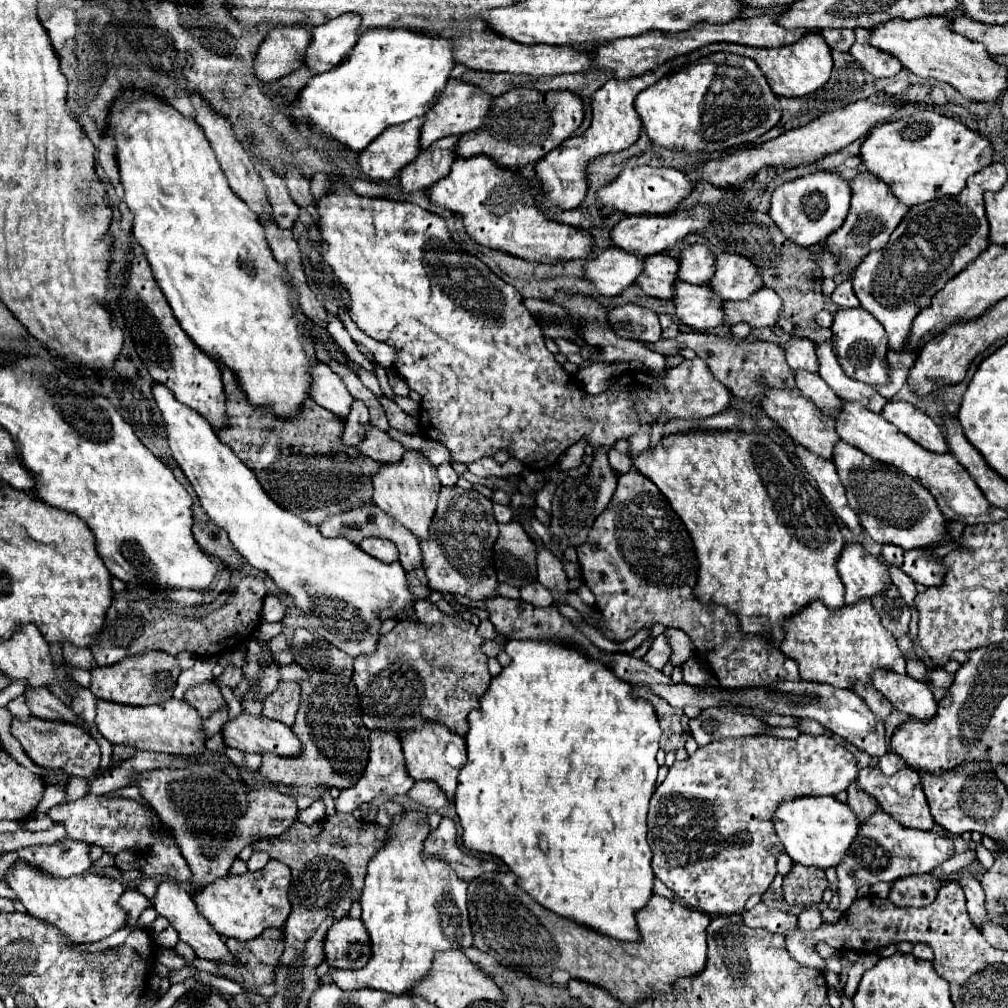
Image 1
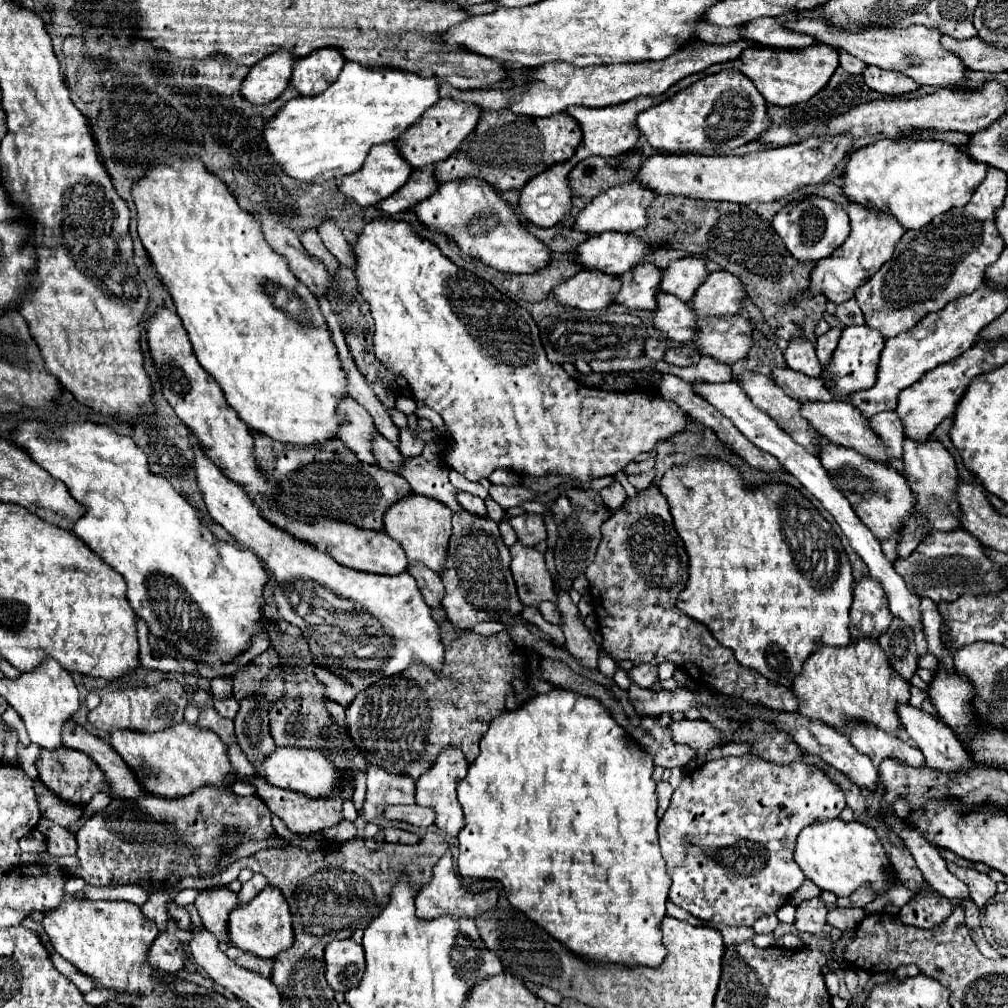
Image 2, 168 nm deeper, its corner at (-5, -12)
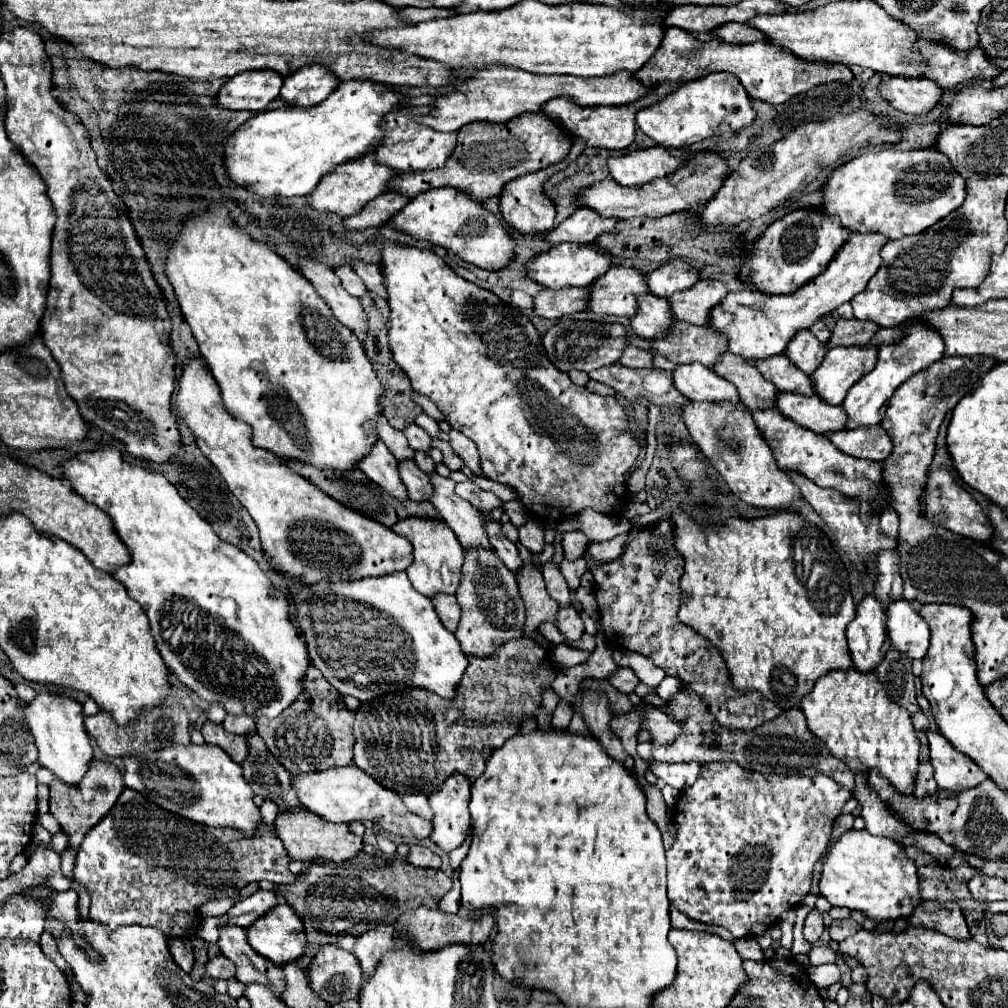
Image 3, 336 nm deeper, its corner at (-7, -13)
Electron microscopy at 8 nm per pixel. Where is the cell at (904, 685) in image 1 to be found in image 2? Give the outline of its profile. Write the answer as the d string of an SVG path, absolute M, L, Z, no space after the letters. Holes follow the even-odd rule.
M899 705L897 711L899 711L899 719L901 719L905 731L923 751L923 755L927 759L927 767L943 771L943 773L959 773L959 771L967 771L971 767L973 761L971 761L969 753L963 749L961 741L955 737L955 733L947 725L943 725L941 719L925 713L923 709L915 709L911 705Z

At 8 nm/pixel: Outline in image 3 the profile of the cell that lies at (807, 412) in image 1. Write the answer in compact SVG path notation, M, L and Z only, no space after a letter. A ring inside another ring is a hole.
M727 352L721 356L721 362L713 370L721 378L725 378L737 386L741 402L749 410L777 408L779 390L773 386L773 382L763 378L763 374L757 370L757 366L753 366L745 358Z

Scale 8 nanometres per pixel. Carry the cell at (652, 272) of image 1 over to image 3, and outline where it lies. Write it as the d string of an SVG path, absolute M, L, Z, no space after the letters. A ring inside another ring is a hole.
M613 266L609 274L601 276L597 282L589 286L591 296L589 296L589 306L587 310L593 310L597 314L615 314L615 316L627 316L631 318L639 310L639 294L647 294L647 276L639 272L633 266Z

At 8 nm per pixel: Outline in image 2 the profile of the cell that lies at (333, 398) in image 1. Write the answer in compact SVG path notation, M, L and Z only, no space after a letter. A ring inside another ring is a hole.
M345 397L339 403L339 415L347 419L347 425L341 427L339 439L359 457L359 461L367 465L377 465L373 455L371 437L375 435L375 425L367 409L359 407L359 403L351 397Z

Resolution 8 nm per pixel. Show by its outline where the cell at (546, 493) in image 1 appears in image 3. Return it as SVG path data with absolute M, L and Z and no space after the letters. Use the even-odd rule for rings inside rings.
M559 606L555 624L561 630L561 634L571 642L579 640L583 634L583 622L579 618L579 612L573 606Z

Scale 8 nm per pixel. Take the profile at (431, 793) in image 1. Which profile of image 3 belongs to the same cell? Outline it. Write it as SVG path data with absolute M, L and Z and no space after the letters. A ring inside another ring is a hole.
M355 764L349 766L333 766L319 772L301 772L291 776L291 788L297 794L299 802L323 816L329 822L353 822L353 820L373 820L383 826L385 832L409 838L427 838L431 834L431 822L409 812L407 806L401 802L397 792L385 790L381 784L373 782L369 774L359 770Z

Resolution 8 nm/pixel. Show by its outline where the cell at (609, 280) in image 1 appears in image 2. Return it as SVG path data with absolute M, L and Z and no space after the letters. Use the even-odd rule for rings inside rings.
M583 269L571 279L559 283L553 289L553 297L555 303L561 307L599 311L613 301L613 295L617 291L619 291L617 277Z

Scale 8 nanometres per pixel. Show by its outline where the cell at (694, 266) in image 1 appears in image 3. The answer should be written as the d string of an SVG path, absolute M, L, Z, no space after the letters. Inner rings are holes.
M681 258L669 260L657 270L649 272L649 292L661 298L669 298L675 292L689 290L697 282L699 282L699 270Z

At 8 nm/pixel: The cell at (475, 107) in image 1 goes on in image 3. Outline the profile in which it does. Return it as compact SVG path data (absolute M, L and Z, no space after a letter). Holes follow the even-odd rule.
M401 108L393 110L389 118L385 118L385 142L375 150L377 162L397 170L397 172L417 172L417 170L435 170L437 166L443 166L449 158L449 154L455 148L457 132L437 132L425 124L419 124L419 118L423 116L421 108Z

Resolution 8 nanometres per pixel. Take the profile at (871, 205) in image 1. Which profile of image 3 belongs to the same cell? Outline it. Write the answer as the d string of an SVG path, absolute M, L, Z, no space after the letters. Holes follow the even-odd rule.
M853 232L849 240L841 246L839 254L829 262L829 266L813 280L803 284L793 294L767 296L757 290L729 292L721 306L713 308L713 328L721 328L729 338L729 352L739 354L747 360L763 360L781 354L797 330L809 328L821 316L833 312L843 302L849 302L855 294L863 292L867 282L877 274L881 266L881 248L887 244L883 234L863 234Z

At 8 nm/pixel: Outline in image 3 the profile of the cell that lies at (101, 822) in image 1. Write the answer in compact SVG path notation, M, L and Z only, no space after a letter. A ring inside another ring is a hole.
M125 788L113 808L113 812L109 812L105 818L101 818L101 822L97 826L93 826L85 838L83 838L83 844L79 846L79 852L77 852L77 862L75 862L75 868L73 868L73 876L79 884L83 884L91 896L91 908L89 908L89 914L93 920L99 920L99 922L105 922L109 928L117 928L119 924L141 924L141 926L153 926L153 928L159 928L167 938L189 938L189 934L195 932L193 928L193 918L195 918L195 926L199 924L199 906L207 900L213 900L213 898L221 898L221 896L231 896L231 898L237 898L239 890L249 884L249 882L259 882L259 880L269 880L269 882L275 882L275 884L289 884L293 882L295 874L289 870L289 864L293 860L289 858L287 850L283 848L283 842L277 838L273 826L265 824L265 822L259 822L257 828L255 828L255 836L245 836L241 830L233 830L233 828L211 828L211 826L205 826L205 824L199 824L199 822L191 822L191 820L185 820L169 810L163 810L161 806L149 802L147 798L143 798L141 794L137 794L135 790L131 788Z

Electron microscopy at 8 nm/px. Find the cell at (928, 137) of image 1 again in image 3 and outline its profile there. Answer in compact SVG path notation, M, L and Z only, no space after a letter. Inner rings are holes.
M879 150L861 154L835 168L823 186L823 212L837 216L845 228L859 232L881 232L889 240L919 234L959 208L967 198L967 180L953 168L951 160L937 150Z

